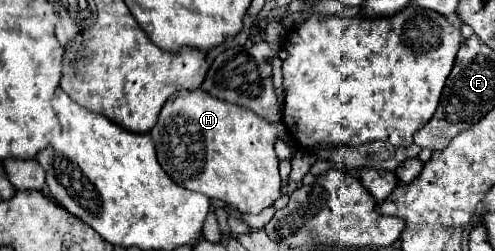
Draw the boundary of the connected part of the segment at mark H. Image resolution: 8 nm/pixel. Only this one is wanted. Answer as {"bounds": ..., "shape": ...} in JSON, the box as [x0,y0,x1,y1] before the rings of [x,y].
{"bounds":[149,89,281,213],"shape":[[[203,89],[179,91],[173,103],[171,99],[165,103],[157,125],[149,133],[155,143],[159,165],[177,185],[185,189],[225,201],[241,213],[261,213],[265,207],[271,207],[281,195],[279,161],[273,151],[277,127],[275,123],[267,123],[255,113],[249,113],[249,109],[241,109],[237,105],[229,105],[227,101],[209,97],[209,93]]]}

